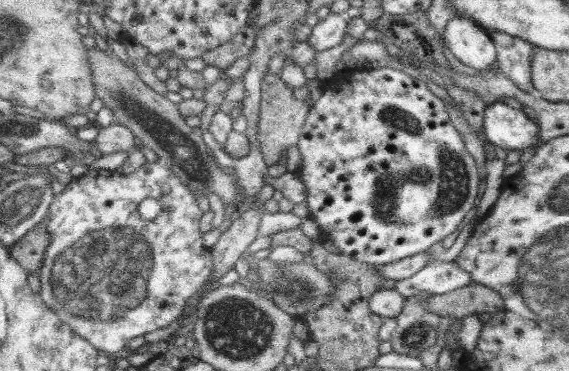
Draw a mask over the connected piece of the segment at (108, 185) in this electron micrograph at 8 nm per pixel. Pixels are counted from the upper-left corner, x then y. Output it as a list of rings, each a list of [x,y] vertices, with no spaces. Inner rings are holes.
[[[146,161],[138,170],[130,174],[118,173],[117,171],[111,172],[105,169],[93,169],[80,177],[72,177],[72,180],[66,185],[66,189],[62,193],[54,195],[54,200],[47,212],[49,244],[44,253],[41,268],[37,272],[40,283],[40,292],[38,294],[42,302],[60,318],[60,321],[70,327],[75,332],[75,335],[80,336],[86,342],[90,342],[94,348],[103,354],[106,354],[106,352],[118,353],[133,338],[168,327],[184,313],[186,303],[206,285],[206,280],[210,281],[210,278],[212,278],[213,260],[211,251],[208,251],[208,248],[202,245],[203,233],[198,228],[202,215],[203,212],[198,207],[194,192],[189,191],[188,187],[160,162]],[[146,198],[155,198],[161,204],[160,214],[152,220],[142,220],[137,211],[140,202],[146,200]]]

